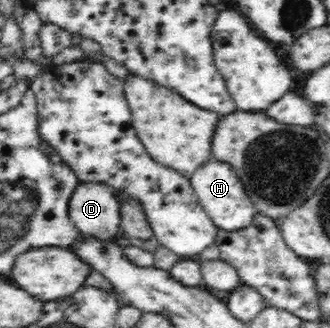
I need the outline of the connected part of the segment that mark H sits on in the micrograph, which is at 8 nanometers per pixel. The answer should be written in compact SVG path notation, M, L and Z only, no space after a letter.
M216 159L206 161L194 171L189 181L194 189L194 194L198 196L199 203L218 228L230 231L246 228L257 213L240 177L234 167L226 161Z

